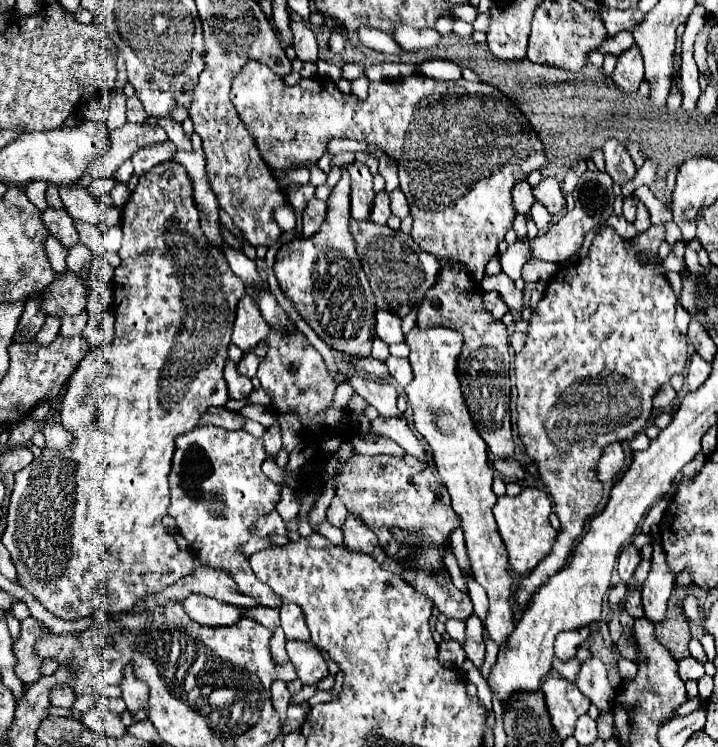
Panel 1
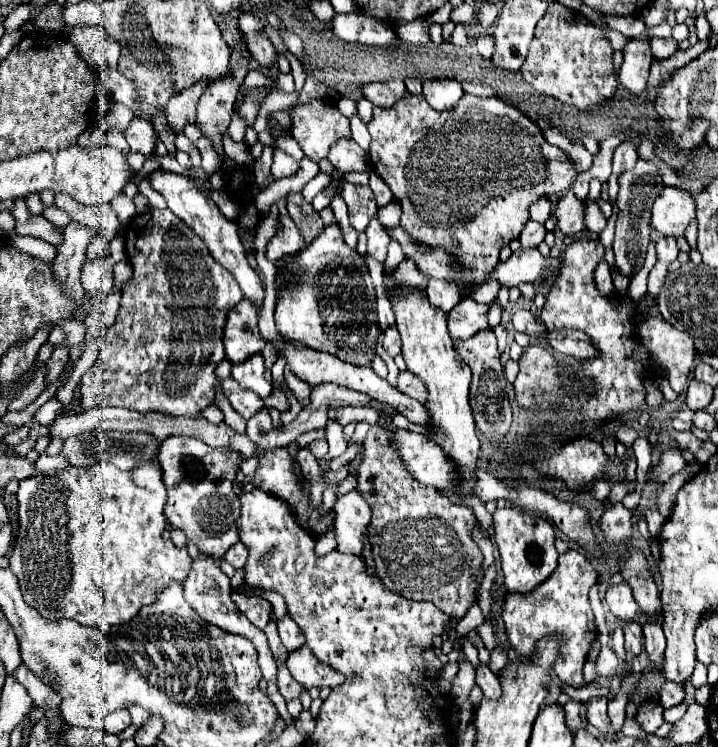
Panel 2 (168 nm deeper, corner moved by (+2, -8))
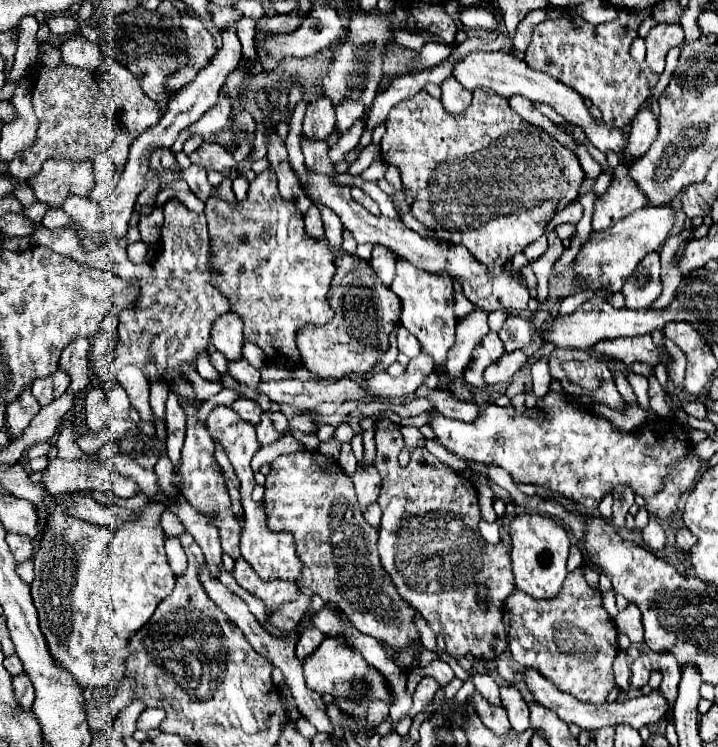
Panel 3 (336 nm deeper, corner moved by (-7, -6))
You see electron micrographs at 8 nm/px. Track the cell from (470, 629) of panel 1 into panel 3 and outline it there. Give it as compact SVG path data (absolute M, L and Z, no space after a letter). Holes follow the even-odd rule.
M501 685L501 707L507 711L509 723L513 729L523 731L529 727L529 707L521 693L511 685Z

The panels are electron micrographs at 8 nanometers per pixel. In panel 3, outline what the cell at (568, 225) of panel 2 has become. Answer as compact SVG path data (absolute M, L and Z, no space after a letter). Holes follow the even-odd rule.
M619 165L615 169L615 181L609 191L595 201L595 211L591 217L593 231L607 231L629 213L645 207L645 203L645 195L631 181L625 165Z

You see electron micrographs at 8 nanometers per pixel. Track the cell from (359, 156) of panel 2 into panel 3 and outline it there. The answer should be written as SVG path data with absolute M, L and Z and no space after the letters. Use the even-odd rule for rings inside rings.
M347 97L343 99L339 105L335 105L335 113L337 113L337 129L341 133L347 133L355 121L363 115L363 103L359 99L353 99L353 97Z

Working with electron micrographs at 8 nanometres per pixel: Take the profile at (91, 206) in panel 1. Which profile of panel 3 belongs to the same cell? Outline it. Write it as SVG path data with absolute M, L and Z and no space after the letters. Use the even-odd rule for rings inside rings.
M69 195L61 207L65 213L71 215L73 221L81 223L83 227L91 229L97 221L99 221L99 207L97 203L93 203L87 197L79 197L79 195Z

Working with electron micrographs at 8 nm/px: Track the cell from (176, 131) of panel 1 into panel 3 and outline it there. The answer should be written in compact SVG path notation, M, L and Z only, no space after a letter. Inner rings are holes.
M211 141L201 143L199 149L195 149L189 155L189 159L195 165L201 165L205 169L215 169L215 171L233 169L237 165L237 161L229 155L229 151L225 147L221 147L219 143L211 143Z

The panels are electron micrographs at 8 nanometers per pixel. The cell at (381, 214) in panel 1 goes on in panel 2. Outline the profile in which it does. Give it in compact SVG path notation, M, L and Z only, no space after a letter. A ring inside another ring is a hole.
M374 217L366 229L366 237L368 237L368 251L366 255L368 257L374 257L376 261L384 263L386 259L386 253L388 253L388 235L386 235L386 229L380 225L378 217Z

